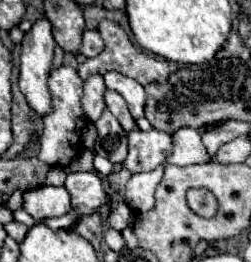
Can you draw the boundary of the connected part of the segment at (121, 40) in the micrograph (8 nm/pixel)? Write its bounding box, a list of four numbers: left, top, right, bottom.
[77,19,169,85]

